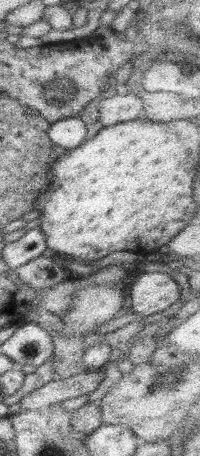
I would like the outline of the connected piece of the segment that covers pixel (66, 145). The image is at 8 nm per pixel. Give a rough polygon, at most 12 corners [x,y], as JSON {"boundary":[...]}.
{"boundary":[[80,117],[50,124],[48,137],[61,149],[85,143],[87,127]]}

